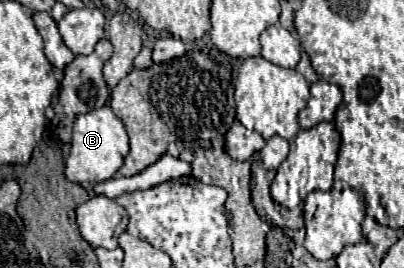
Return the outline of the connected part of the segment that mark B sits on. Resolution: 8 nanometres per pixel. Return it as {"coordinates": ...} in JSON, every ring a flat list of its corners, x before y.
{"coordinates":[[102,106,100,110,92,110,88,114,78,114,72,128,70,154,66,158,66,178,78,184,98,184,110,180,118,174,128,150,126,128,110,106]]}

